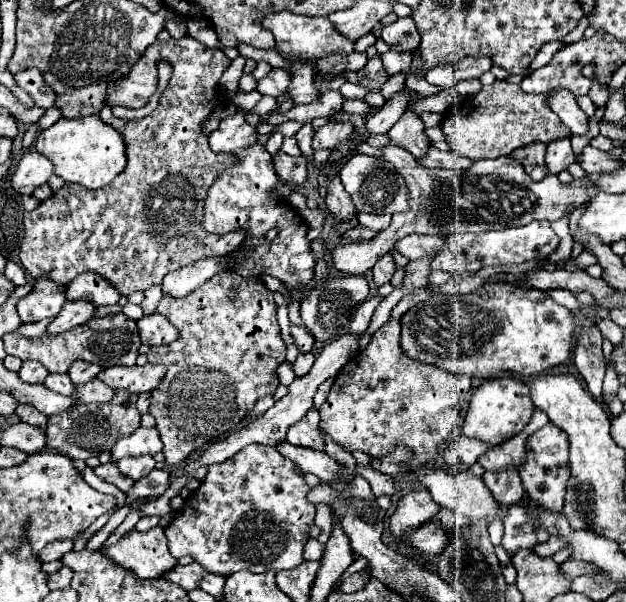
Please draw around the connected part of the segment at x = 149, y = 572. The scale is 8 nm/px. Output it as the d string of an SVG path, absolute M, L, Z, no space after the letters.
M160 527L146 533L128 531L118 543L106 549L106 555L114 557L122 567L132 569L138 579L158 579L176 565L176 559L168 551L164 529Z

